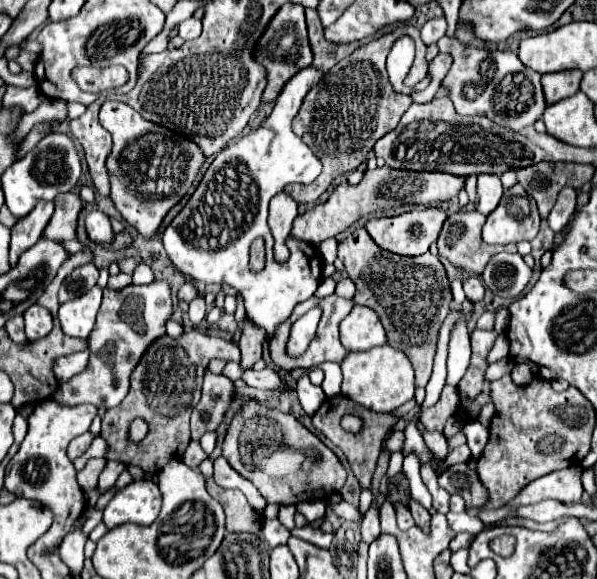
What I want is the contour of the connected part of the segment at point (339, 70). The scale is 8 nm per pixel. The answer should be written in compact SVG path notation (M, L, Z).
M399 26L395 32L381 36L379 40L357 48L351 56L337 62L323 78L313 86L313 90L307 92L307 98L303 100L303 106L299 108L299 114L293 118L293 132L315 150L315 156L323 164L323 172L319 178L307 186L303 184L289 184L285 186L285 192L299 204L317 202L317 198L331 186L331 182L345 174L353 172L361 162L367 160L367 154L375 146L377 138L387 134L399 124L399 118L403 116L403 110L411 106L409 96L395 94L391 90L385 60L387 54L401 36L409 34L415 40L415 62L411 66L409 76L405 78L407 86L415 86L427 76L427 60L425 60L425 44L419 38L419 30L411 26Z

